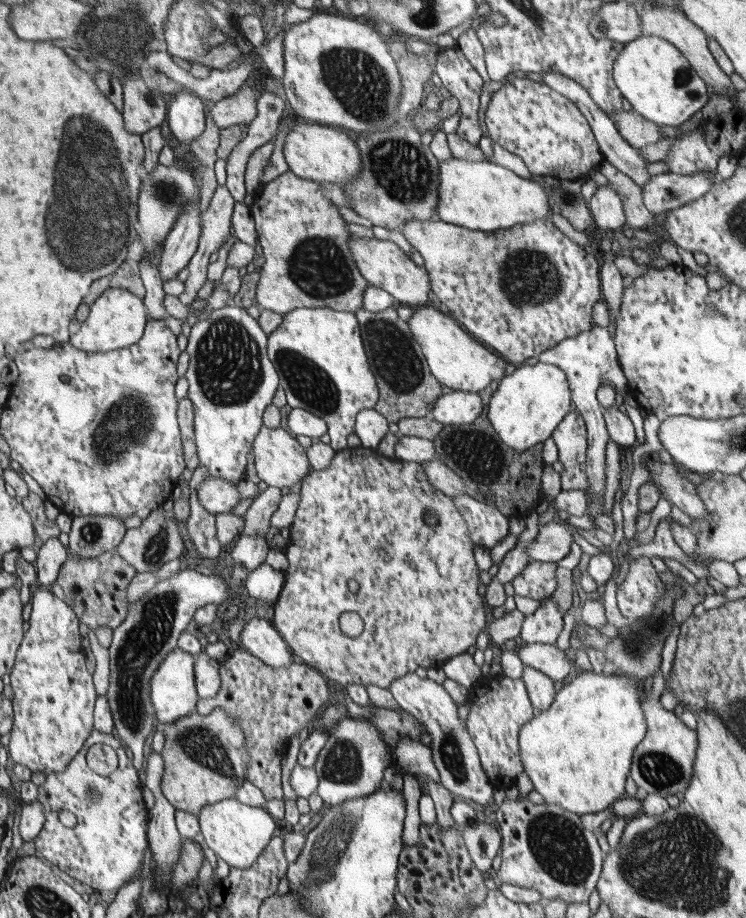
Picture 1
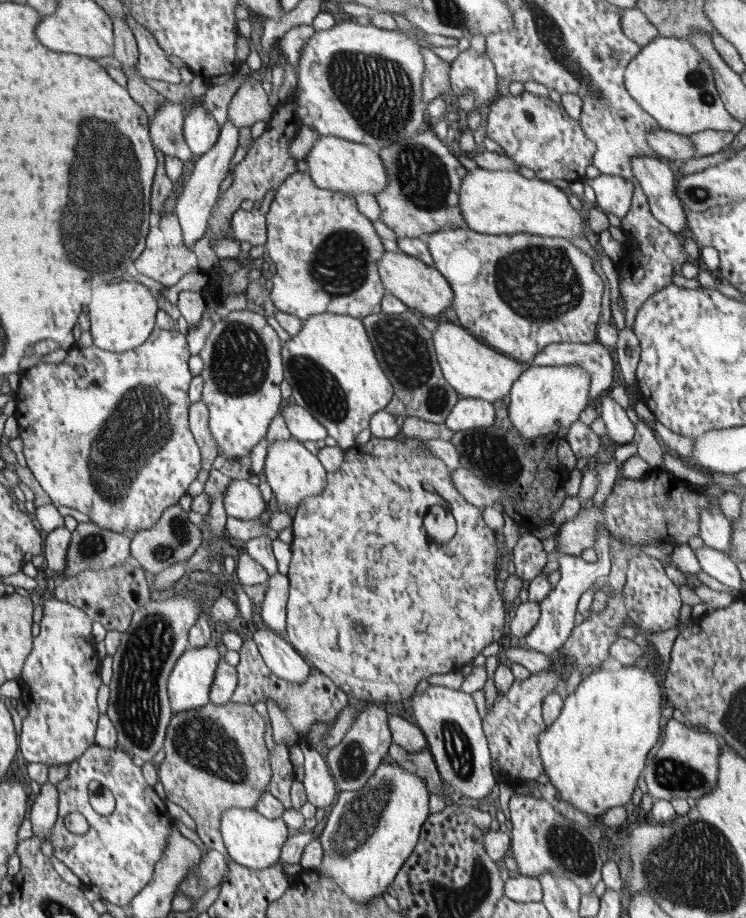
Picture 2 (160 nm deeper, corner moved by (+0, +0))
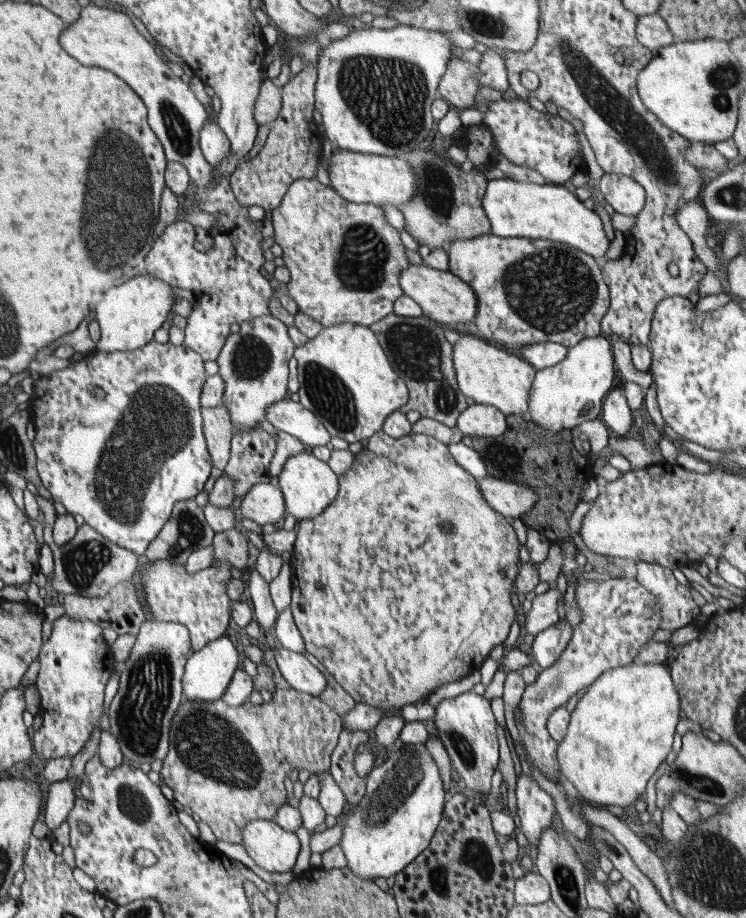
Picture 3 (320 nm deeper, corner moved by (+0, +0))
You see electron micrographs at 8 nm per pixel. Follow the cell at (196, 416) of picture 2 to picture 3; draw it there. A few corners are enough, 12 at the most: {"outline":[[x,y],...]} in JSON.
{"outline":[[224,406],[202,407],[214,468],[232,456],[234,426]]}

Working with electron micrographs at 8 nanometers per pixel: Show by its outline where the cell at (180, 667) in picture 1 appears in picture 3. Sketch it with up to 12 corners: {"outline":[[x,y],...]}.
{"outline":[[228,637],[186,661],[184,698],[218,702],[240,663]]}

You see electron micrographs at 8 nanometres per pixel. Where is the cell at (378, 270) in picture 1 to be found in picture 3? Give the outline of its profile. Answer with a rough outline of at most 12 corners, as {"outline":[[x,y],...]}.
{"outline":[[414,266],[403,294],[449,328],[475,320],[477,294],[448,271]]}

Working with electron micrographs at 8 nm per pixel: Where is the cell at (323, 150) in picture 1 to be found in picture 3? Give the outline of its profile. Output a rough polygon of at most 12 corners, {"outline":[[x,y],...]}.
{"outline":[[334,149],[330,182],[357,204],[400,207],[417,192],[401,157]]}

